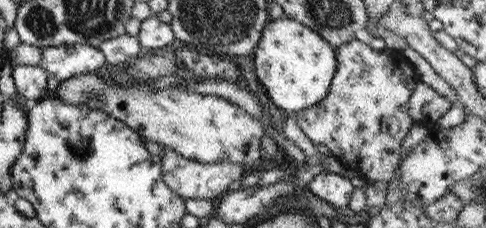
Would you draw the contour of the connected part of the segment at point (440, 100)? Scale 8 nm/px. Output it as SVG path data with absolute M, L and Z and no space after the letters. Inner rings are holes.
M419 80L408 100L408 113L415 123L436 124L437 119L453 104Z

